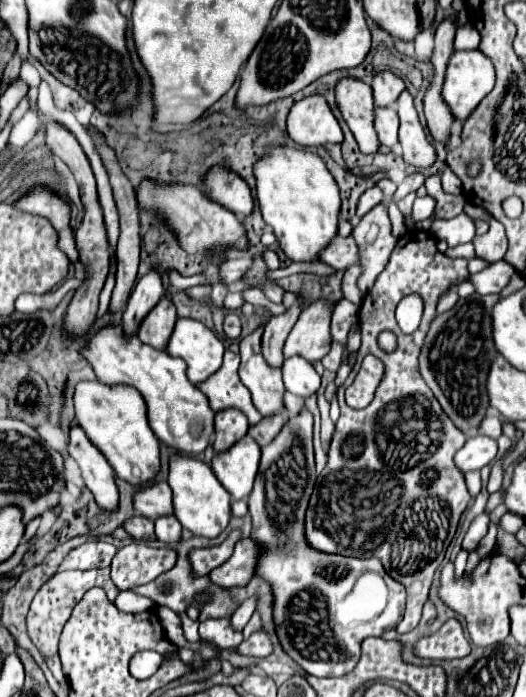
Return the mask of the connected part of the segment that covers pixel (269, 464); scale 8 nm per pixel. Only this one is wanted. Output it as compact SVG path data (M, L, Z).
M303 410L297 418L291 418L281 434L267 446L261 448L261 466L259 474L255 480L255 488L249 496L249 514L253 518L253 532L251 540L255 540L261 548L257 566L255 566L255 576L261 580L267 580L271 586L273 594L273 622L275 622L275 632L277 638L283 646L283 650L307 672L313 676L345 676L357 666L357 658L361 652L361 640L367 636L381 636L385 630L395 628L401 618L403 610L393 610L393 612L381 612L381 616L375 616L369 622L361 622L351 628L343 628L337 618L337 602L343 600L347 594L353 592L357 580L363 582L367 574L377 574L385 580L389 592L395 592L395 580L385 572L381 562L377 558L347 558L341 554L327 554L327 552L317 552L315 548L309 548L309 542L305 540L305 512L309 506L309 496L315 486L315 456L313 456L313 416L311 412Z

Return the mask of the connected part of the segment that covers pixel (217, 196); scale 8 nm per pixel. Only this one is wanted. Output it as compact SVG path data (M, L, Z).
M213 168L209 176L203 176L205 194L209 200L221 204L223 208L237 214L239 220L245 220L253 214L255 198L251 188L237 176L237 172L229 172L229 168Z

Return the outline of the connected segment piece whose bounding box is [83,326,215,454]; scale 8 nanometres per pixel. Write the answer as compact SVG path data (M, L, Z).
M113 326L101 328L95 336L91 336L83 356L91 362L99 382L109 386L133 386L143 394L149 410L149 424L163 444L183 454L201 454L209 446L215 412L209 408L209 400L203 392L189 382L187 364L181 358L159 352L137 340L137 336L125 340L125 336Z

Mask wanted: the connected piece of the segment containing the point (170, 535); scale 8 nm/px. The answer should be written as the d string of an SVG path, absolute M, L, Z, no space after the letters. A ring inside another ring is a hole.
M165 516L165 518L157 518L155 520L155 534L157 540L175 546L181 542L181 524L175 516Z

